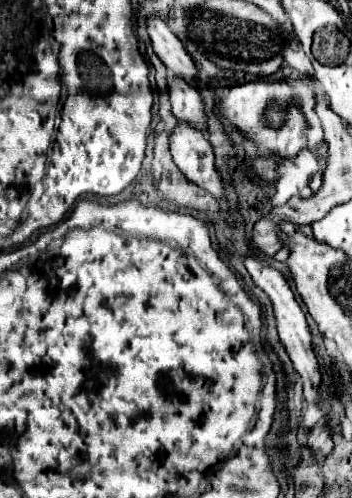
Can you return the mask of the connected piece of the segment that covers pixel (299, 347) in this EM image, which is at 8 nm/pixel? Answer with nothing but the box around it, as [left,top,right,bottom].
[245,257,321,405]

